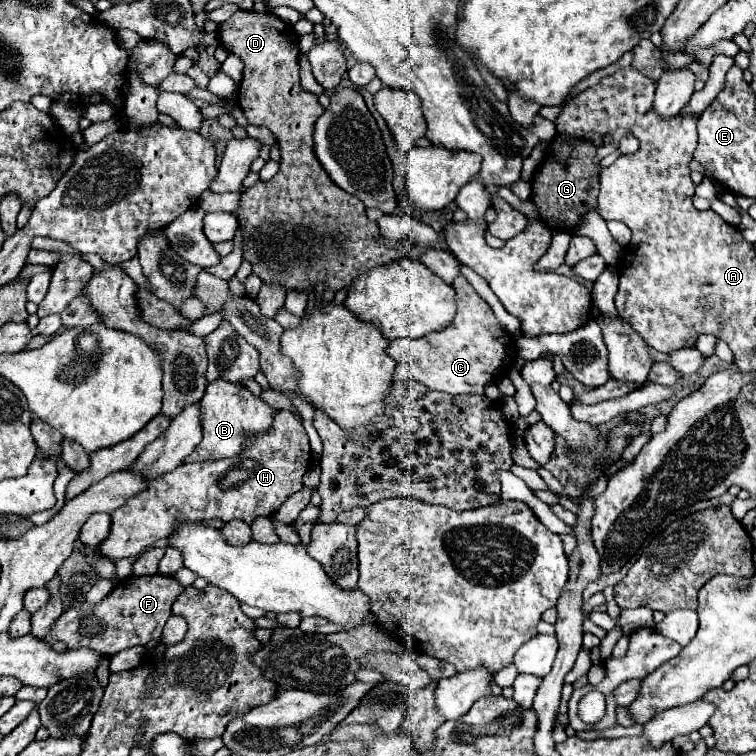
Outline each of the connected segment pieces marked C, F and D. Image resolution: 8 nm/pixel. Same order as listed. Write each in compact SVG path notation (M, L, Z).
M464 276L452 284L456 290L456 316L450 326L440 332L432 332L424 338L412 340L392 340L388 344L388 354L408 366L408 374L426 386L428 390L448 392L448 394L478 394L484 396L488 384L498 382L510 372L516 360L514 340L504 332L504 328L494 318L492 308L476 294Z
M128 576L120 580L102 602L88 604L84 600L66 610L60 620L56 620L56 628L46 642L52 644L62 640L68 648L92 648L102 656L114 656L120 650L160 640L162 628L172 614L172 602L182 590L184 586L180 586L172 576Z
M236 10L226 22L218 26L218 42L228 54L238 56L244 62L242 82L238 88L238 106L246 114L248 122L254 126L266 126L278 140L280 146L280 170L268 182L256 182L242 192L236 218L242 232L242 252L244 260L252 264L252 274L256 274L264 284L282 284L286 290L314 292L314 286L324 284L330 292L348 288L350 282L364 274L366 270L388 264L392 260L404 258L404 240L388 240L380 234L378 224L370 222L364 204L354 196L348 196L342 188L336 188L324 168L320 168L316 156L312 156L312 128L324 108L316 94L306 92L300 86L298 76L298 34L292 24L280 20L272 12Z

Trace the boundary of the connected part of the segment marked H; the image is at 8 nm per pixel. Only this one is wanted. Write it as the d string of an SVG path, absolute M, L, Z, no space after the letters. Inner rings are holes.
M290 410L276 412L272 432L256 436L240 456L218 462L180 464L172 472L152 480L146 492L136 494L124 506L112 512L110 536L98 546L110 560L140 554L142 548L174 532L176 522L218 518L222 522L242 520L252 524L260 516L272 516L278 508L302 488L302 478L312 458L304 426Z

